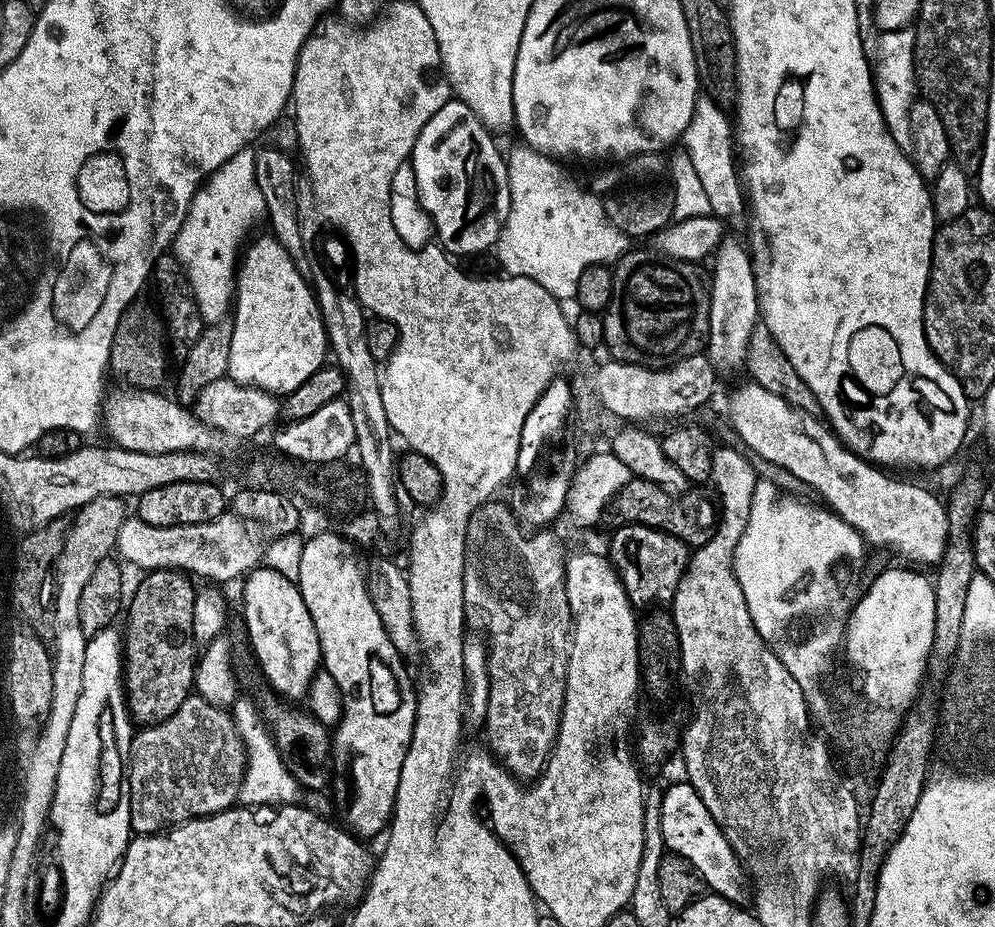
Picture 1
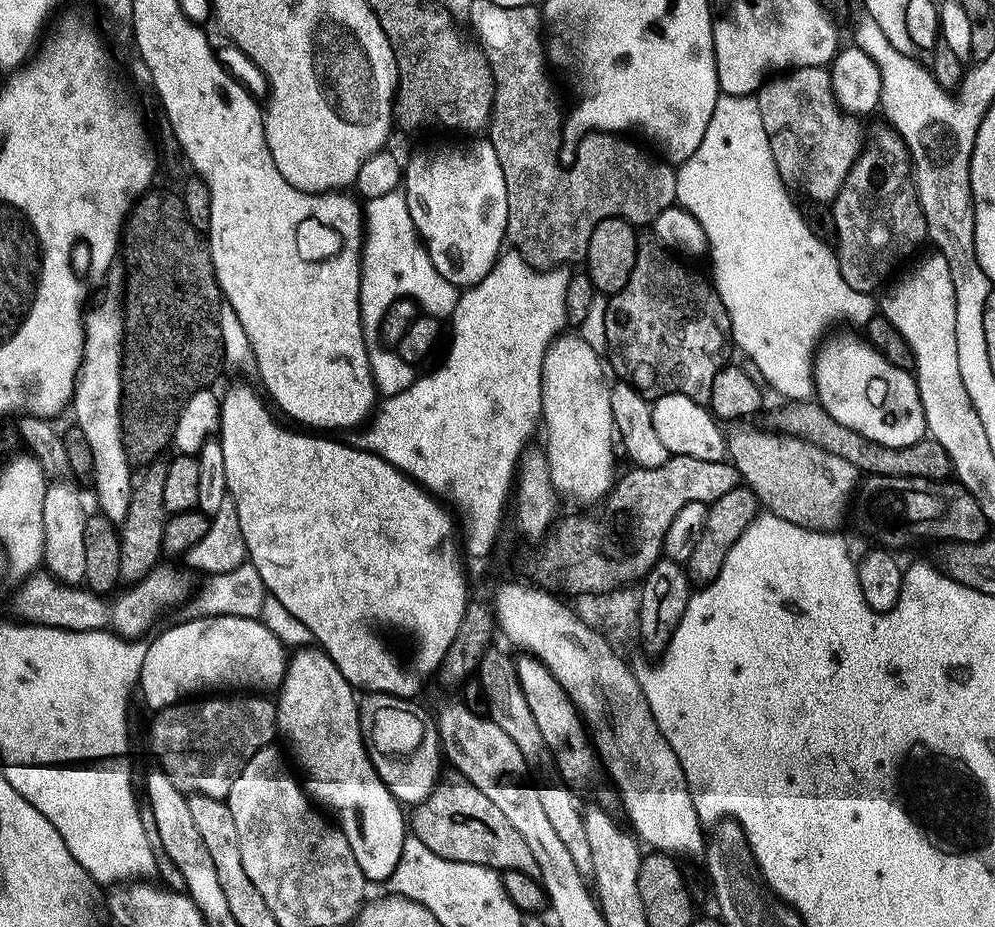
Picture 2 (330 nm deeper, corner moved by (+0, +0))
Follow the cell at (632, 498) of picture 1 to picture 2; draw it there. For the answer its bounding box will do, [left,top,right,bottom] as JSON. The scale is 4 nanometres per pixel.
[767,399,953,480]

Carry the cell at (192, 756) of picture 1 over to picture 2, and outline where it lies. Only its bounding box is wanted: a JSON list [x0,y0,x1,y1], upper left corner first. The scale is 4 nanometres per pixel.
[148,694,277,800]

